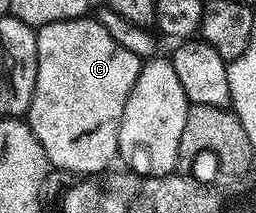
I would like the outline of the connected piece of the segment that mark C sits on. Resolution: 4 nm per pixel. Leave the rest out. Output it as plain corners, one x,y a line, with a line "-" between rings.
86,16
84,18
76,18
75,20
59,20
59,24
47,24
37,30
37,75
35,76
35,92
31,96
31,104
27,121
31,129
35,132
35,136
39,140
39,144
43,144
43,152
47,156
50,167
61,170
70,170
74,176
98,175
102,171
108,171
118,157
117,141
119,140
119,124
123,120
123,108
127,104
127,96
131,96
131,88
135,88
135,76
139,76
143,59
135,56
135,52
127,52
127,48
123,48
123,44
118,44
111,36
111,32
107,32
107,28
103,28
103,24
97,22
96,17

